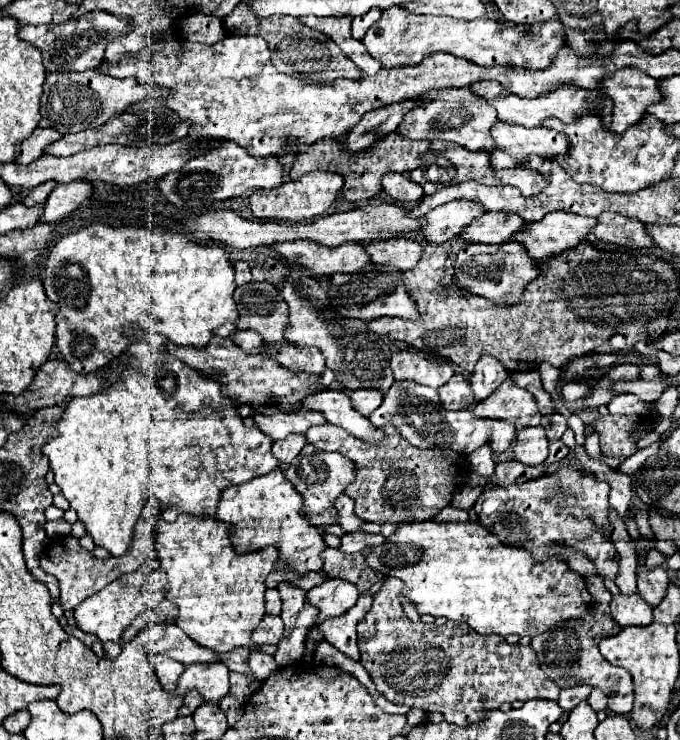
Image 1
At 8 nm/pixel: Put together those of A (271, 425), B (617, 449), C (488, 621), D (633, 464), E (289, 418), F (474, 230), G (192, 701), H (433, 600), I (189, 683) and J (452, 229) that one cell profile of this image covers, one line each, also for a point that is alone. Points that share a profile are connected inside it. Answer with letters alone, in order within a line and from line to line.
A E
B
C H
D
F
G
I
J

